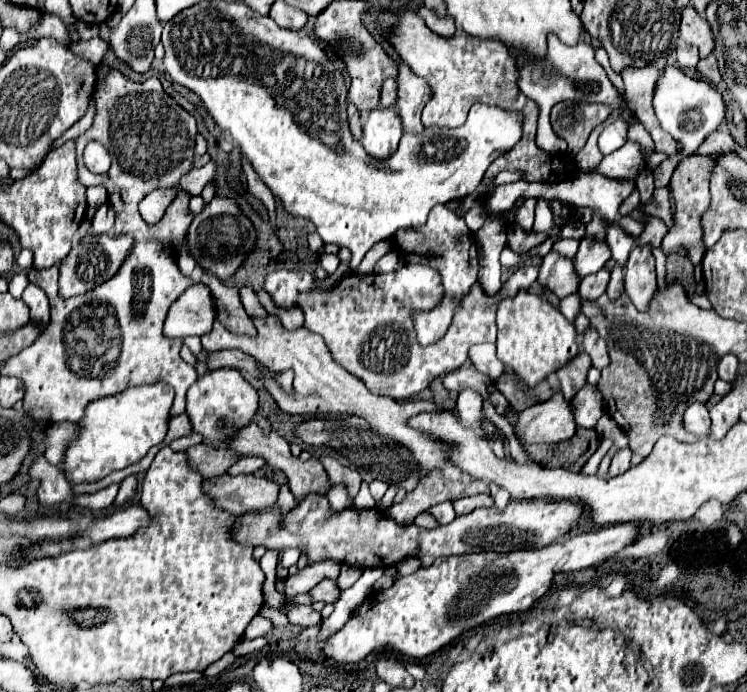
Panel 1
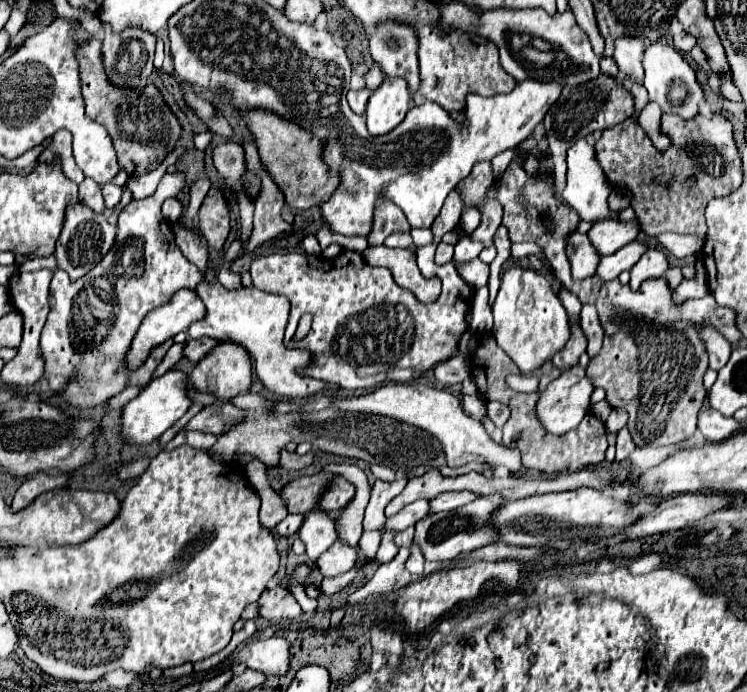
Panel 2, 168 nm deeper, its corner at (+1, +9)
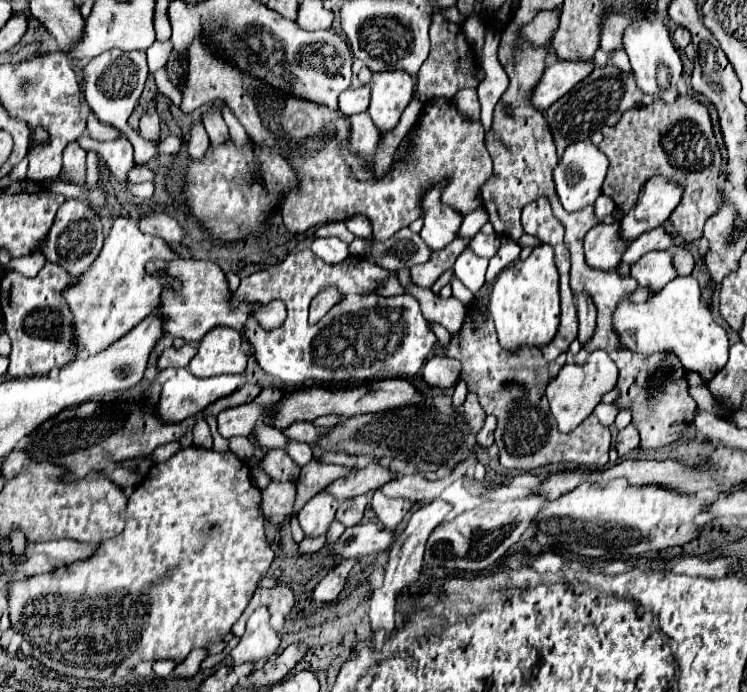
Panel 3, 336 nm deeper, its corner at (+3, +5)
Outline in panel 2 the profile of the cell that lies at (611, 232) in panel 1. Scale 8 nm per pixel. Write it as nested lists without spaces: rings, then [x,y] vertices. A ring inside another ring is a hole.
[[[584,139],[576,141],[566,153],[566,163],[568,163],[568,183],[562,193],[562,199],[580,215],[582,221],[614,219],[614,213],[608,207],[610,185],[608,185],[608,179],[604,177],[602,167],[598,165],[598,161],[594,157],[594,147],[590,147]]]

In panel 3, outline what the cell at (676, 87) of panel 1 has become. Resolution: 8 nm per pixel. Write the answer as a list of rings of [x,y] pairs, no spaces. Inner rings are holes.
[[[638,19],[624,31],[622,43],[624,43],[626,55],[630,57],[630,67],[636,73],[638,87],[644,93],[650,93],[658,99],[664,99],[666,103],[672,103],[678,95],[676,83],[682,75],[682,63],[680,63],[680,55],[678,55],[676,47],[672,45],[672,39],[668,35],[666,25],[660,19],[654,19],[654,21]]]

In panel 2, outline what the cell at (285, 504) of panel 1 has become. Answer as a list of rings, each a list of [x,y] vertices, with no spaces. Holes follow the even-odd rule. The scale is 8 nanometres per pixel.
[[[288,513],[288,515],[286,515],[286,517],[272,529],[272,533],[274,533],[276,537],[292,537],[292,535],[300,529],[302,519],[304,519],[304,515]]]

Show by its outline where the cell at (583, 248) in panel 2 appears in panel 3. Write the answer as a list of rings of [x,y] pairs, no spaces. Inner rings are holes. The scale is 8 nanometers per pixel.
[[[598,223],[584,239],[586,263],[594,269],[616,269],[622,261],[622,249],[626,249],[626,245],[628,241],[618,237],[618,223]]]

